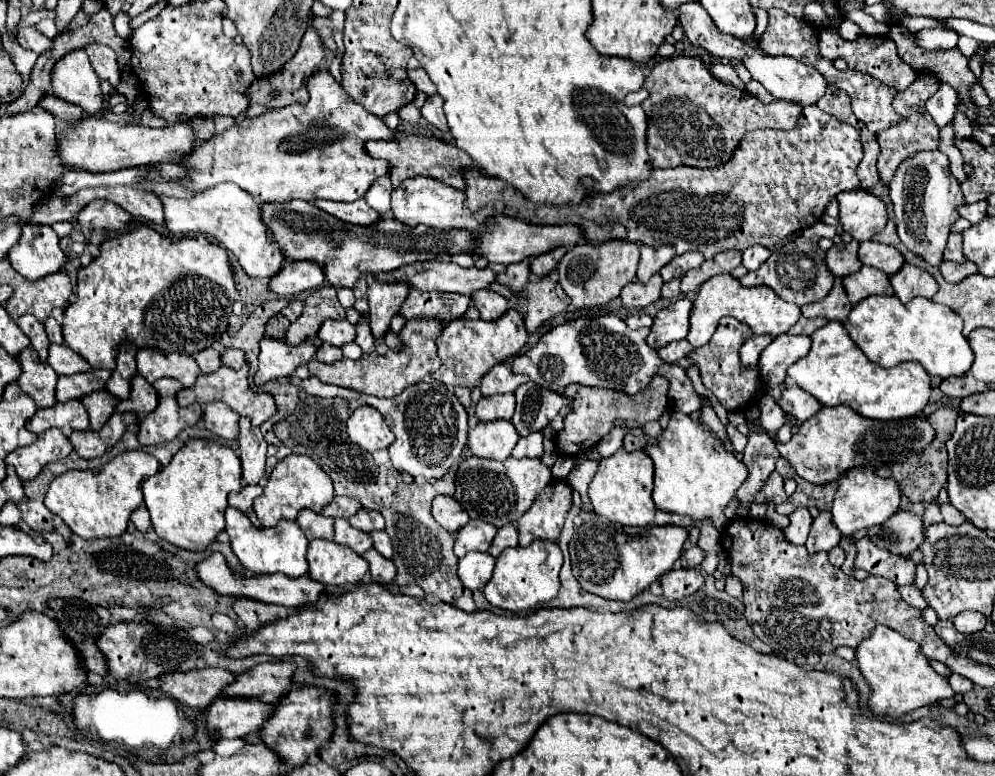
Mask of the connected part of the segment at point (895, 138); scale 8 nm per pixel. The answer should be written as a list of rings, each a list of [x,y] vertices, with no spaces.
[[[920,73],[916,77],[916,81],[906,89],[906,91],[900,91],[894,99],[894,109],[904,115],[902,123],[890,127],[888,131],[882,131],[882,135],[878,135],[878,143],[880,143],[880,157],[878,157],[878,173],[880,173],[880,179],[888,185],[898,163],[918,151],[924,151],[924,149],[938,149],[938,127],[934,123],[934,119],[930,119],[928,111],[924,109],[924,103],[928,97],[932,97],[936,91],[938,91],[940,83],[934,75],[928,75],[928,73]]]

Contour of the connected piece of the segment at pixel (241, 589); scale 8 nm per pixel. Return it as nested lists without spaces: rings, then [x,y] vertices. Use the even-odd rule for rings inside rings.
[[[212,553],[210,557],[202,559],[196,565],[196,575],[198,579],[208,585],[210,589],[214,589],[220,595],[234,595],[234,597],[248,597],[254,601],[262,601],[262,603],[276,603],[276,605],[284,605],[284,607],[302,607],[306,603],[316,603],[318,595],[324,591],[332,591],[326,585],[310,579],[310,577],[298,577],[298,579],[290,579],[286,575],[242,575],[234,569],[230,569],[230,565],[226,563],[222,553]]]

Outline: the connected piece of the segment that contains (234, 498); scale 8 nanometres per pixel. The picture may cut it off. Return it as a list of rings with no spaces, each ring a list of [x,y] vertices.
[[[246,485],[246,487],[242,487],[242,491],[228,495],[228,503],[230,503],[232,507],[240,509],[242,513],[246,513],[248,519],[250,519],[256,527],[260,527],[260,523],[258,523],[258,517],[256,517],[256,513],[254,513],[254,509],[252,509],[252,501],[254,501],[254,497],[258,497],[260,493],[262,493],[262,487],[260,487],[260,485]]]

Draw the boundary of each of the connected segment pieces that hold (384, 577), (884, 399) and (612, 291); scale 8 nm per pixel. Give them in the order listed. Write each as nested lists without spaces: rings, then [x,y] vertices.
[[[370,549],[362,555],[368,563],[370,563],[370,573],[372,573],[372,581],[380,583],[380,585],[390,585],[396,579],[396,567],[390,559],[378,555],[378,551]]]
[[[828,321],[814,331],[812,349],[788,369],[788,379],[800,389],[816,397],[822,405],[848,405],[862,417],[870,419],[906,419],[920,413],[932,393],[930,375],[916,361],[904,361],[896,367],[882,369],[868,361],[856,343],[844,331],[840,321]]]
[[[608,239],[600,245],[592,243],[578,243],[576,247],[570,247],[568,253],[558,263],[560,273],[560,285],[570,297],[572,305],[578,309],[584,307],[596,307],[604,305],[620,295],[620,289],[630,283],[636,275],[640,251],[636,243],[622,241],[622,239]]]

